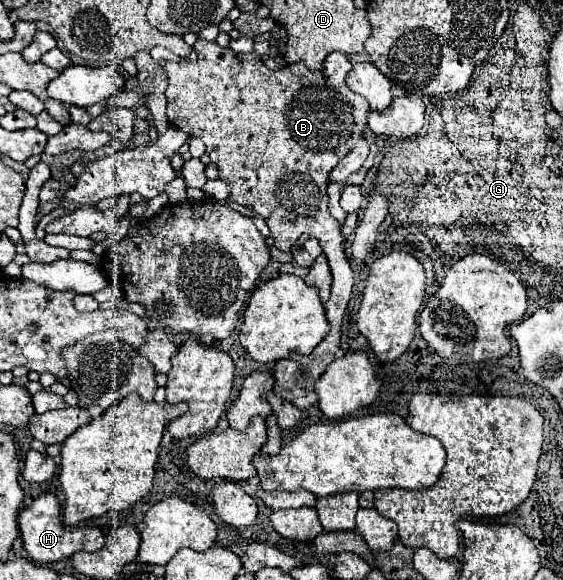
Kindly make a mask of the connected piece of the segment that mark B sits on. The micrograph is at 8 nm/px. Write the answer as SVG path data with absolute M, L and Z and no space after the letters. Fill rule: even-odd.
M198 39L194 43L194 51L198 55L196 61L162 61L164 71L168 73L168 89L166 89L166 115L170 125L182 129L186 135L204 141L206 153L210 155L212 163L220 171L220 179L230 187L230 203L240 203L260 215L272 237L274 245L282 251L290 251L298 235L306 233L320 241L324 255L332 269L332 293L326 307L326 317L330 321L330 333L326 339L310 355L296 355L292 353L286 359L276 361L272 375L274 375L274 393L298 409L308 409L318 403L314 385L326 371L326 367L336 359L336 351L340 349L340 325L346 311L346 305L352 295L354 273L344 255L344 237L340 231L338 221L328 213L328 175L338 165L338 161L364 137L366 133L366 117L370 113L370 105L364 97L352 93L346 87L346 73L352 69L352 63L342 53L330 53L324 59L320 71L306 69L304 63L284 65L276 73L270 71L262 61L258 63L240 63L228 47L220 47L218 43Z

